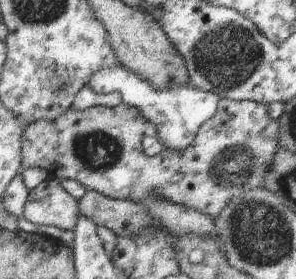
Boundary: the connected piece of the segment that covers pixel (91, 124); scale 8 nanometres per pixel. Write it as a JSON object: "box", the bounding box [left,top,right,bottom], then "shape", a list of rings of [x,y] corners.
{"box":[22,98,279,218],"shape":[[[221,98],[216,112],[199,128],[193,143],[184,150],[165,148],[156,155],[145,155],[142,139],[145,119],[136,107],[121,103],[114,108],[93,106],[86,110],[69,108],[54,120],[39,120],[29,124],[22,135],[22,165],[27,168],[41,168],[53,173],[57,179],[80,183],[88,190],[95,190],[116,200],[141,202],[146,196],[154,196],[179,204],[187,209],[214,218],[228,205],[231,198],[243,192],[263,187],[264,173],[278,150],[279,122],[271,119],[265,104],[251,100],[230,100]]]}

